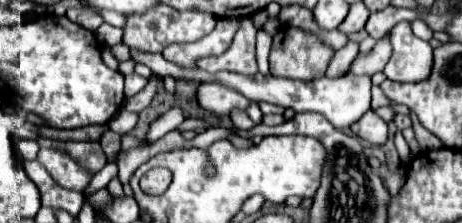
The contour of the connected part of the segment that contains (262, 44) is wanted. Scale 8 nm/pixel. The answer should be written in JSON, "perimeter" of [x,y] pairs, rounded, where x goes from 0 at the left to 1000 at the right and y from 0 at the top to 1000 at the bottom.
{"perimeter":[[[561,135],[561,143],[556,143],[556,287],[561,287],[561,323],[565,323],[569,341],[587,341],[587,323],[582,323],[582,278],[578,278],[582,206],[587,206],[587,161],[574,152],[569,135]]]}

